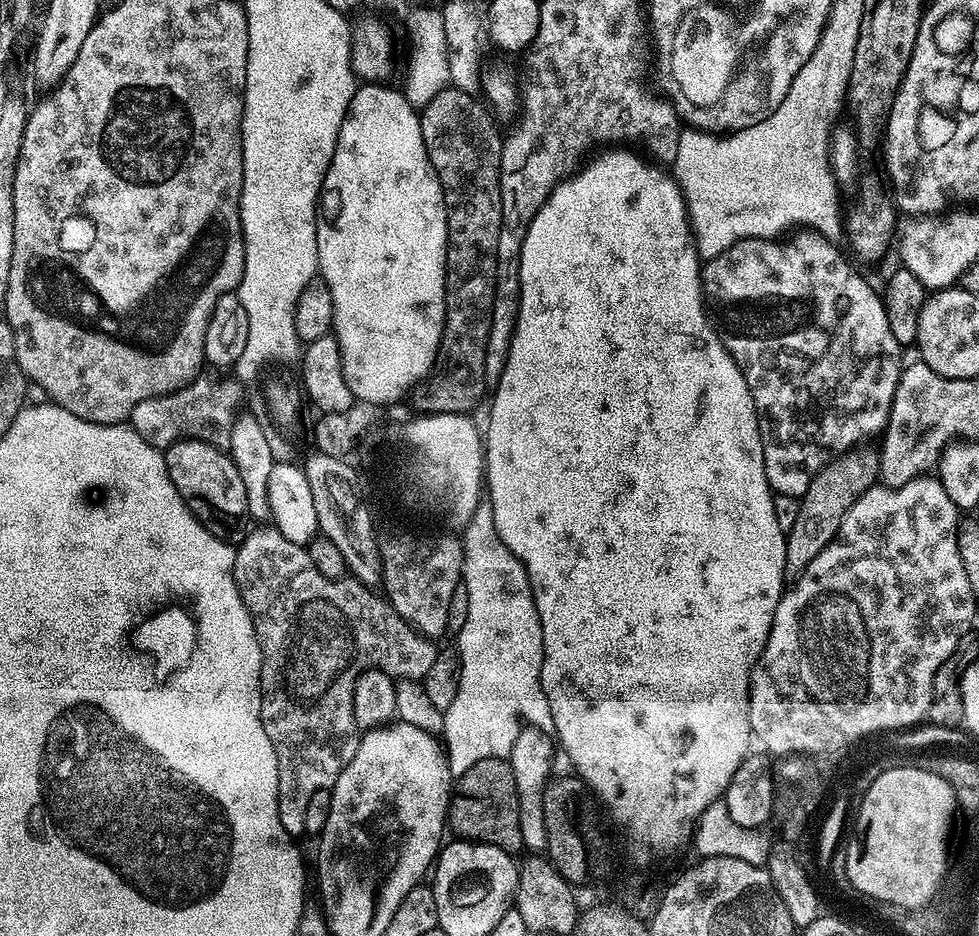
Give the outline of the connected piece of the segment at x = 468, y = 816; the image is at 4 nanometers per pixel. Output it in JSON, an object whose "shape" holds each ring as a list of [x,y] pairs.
{"shape":[[[491,756],[474,766],[470,766],[470,770],[466,770],[466,774],[462,774],[455,781],[452,799],[448,802],[446,824],[451,831],[452,828],[456,831],[455,835],[457,837],[478,844],[498,846],[510,854],[517,854],[516,852],[523,853],[525,847],[522,840],[522,831],[519,829],[518,810],[518,790],[515,789],[514,774],[511,772],[509,761],[498,756]]]}

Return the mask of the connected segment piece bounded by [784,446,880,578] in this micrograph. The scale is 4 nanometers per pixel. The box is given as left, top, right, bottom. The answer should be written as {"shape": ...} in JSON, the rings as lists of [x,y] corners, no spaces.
{"shape":[[[857,446],[849,448],[847,452],[830,461],[817,476],[812,479],[806,494],[799,497],[798,518],[794,526],[786,533],[786,562],[784,563],[784,575],[788,578],[800,576],[822,550],[838,534],[842,526],[842,518],[877,483],[880,474],[880,453],[875,447]]]}

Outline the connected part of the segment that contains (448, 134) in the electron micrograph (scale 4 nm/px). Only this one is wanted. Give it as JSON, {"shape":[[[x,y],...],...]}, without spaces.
{"shape":[[[454,87],[442,89],[434,98],[430,99],[428,105],[419,109],[420,125],[422,126],[422,142],[426,142],[426,154],[438,174],[438,182],[442,186],[444,195],[444,205],[448,215],[448,253],[444,263],[444,329],[440,339],[440,349],[436,352],[436,360],[432,363],[432,369],[427,376],[416,385],[411,393],[410,401],[420,414],[468,414],[471,408],[476,408],[480,404],[480,399],[484,396],[486,381],[484,371],[486,370],[486,346],[488,345],[488,335],[490,334],[490,322],[492,321],[492,307],[494,306],[494,290],[496,289],[496,267],[498,266],[498,234],[502,226],[502,198],[500,197],[500,163],[502,162],[502,150],[504,141],[502,132],[496,129],[496,124],[492,121],[492,116],[479,104],[477,97],[470,93]]]}

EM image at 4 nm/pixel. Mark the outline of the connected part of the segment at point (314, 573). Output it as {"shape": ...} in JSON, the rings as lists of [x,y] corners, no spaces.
{"shape":[[[256,526],[245,536],[243,542],[236,548],[234,578],[236,579],[242,602],[254,622],[254,630],[262,650],[262,670],[260,671],[262,703],[260,717],[266,730],[266,738],[270,738],[270,742],[274,746],[274,754],[278,758],[278,822],[282,822],[282,827],[285,828],[286,834],[290,834],[294,838],[300,838],[300,836],[303,837],[305,835],[306,802],[310,802],[310,797],[317,790],[332,789],[336,785],[338,774],[342,774],[342,770],[350,762],[350,758],[354,758],[354,754],[360,745],[361,733],[354,722],[354,682],[356,679],[368,668],[381,668],[393,678],[423,681],[427,671],[430,670],[430,666],[434,665],[438,648],[437,645],[432,645],[435,643],[425,636],[423,632],[416,631],[408,621],[403,620],[379,591],[373,590],[367,584],[361,584],[355,578],[331,580],[322,574],[318,574],[318,570],[314,570],[314,562],[310,562],[310,554],[307,547],[282,538],[282,534],[275,526]]]}

